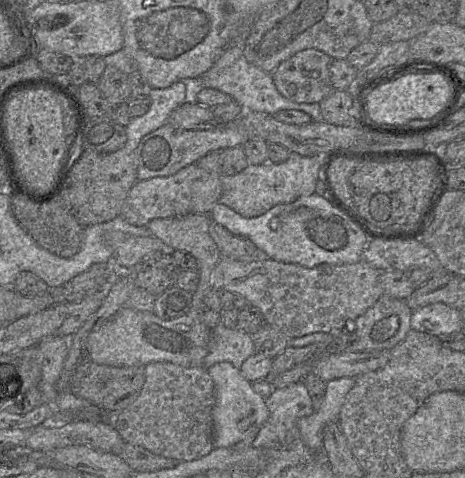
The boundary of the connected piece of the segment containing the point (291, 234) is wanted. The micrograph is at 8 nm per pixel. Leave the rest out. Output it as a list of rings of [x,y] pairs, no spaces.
[[[316,193],[300,197],[294,202],[279,204],[257,217],[245,217],[218,202],[210,218],[234,235],[251,240],[269,258],[294,263],[307,268],[320,264],[349,264],[363,260],[363,252],[370,240],[368,234],[331,200]]]

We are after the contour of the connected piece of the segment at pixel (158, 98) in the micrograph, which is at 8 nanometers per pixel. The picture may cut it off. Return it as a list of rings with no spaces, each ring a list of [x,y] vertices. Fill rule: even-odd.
[[[183,80],[167,88],[152,88],[149,94],[150,109],[142,116],[131,118],[126,126],[125,147],[135,150],[147,134],[167,124],[171,113],[185,103],[186,86]]]

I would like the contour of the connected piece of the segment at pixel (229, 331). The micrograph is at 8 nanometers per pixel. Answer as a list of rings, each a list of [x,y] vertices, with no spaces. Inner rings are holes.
[[[221,322],[211,329],[208,354],[203,366],[208,370],[219,362],[230,362],[236,368],[255,353],[254,341],[250,334],[238,328],[227,328]]]

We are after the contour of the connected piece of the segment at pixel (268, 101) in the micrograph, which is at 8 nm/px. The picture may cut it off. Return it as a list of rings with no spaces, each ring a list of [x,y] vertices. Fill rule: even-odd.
[[[243,56],[232,65],[223,69],[214,78],[202,78],[204,88],[214,88],[228,94],[238,102],[245,111],[275,114],[281,110],[299,110],[307,113],[313,121],[322,120],[319,103],[296,103],[280,94],[277,90],[272,74],[249,63]]]

